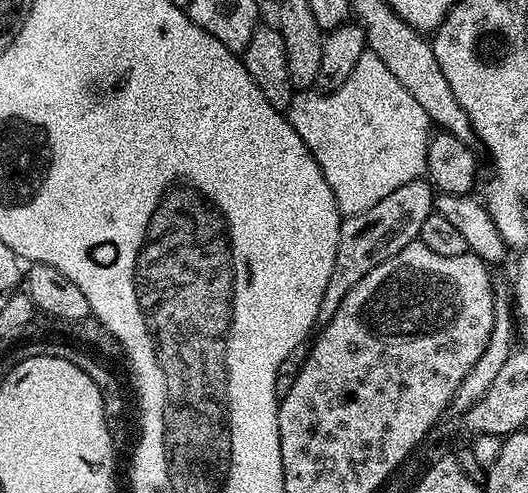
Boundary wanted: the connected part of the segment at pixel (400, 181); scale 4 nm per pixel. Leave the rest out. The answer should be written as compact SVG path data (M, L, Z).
M364 51L362 58L358 58L358 66L354 66L350 78L346 78L346 82L342 82L342 86L331 90L297 91L293 95L286 115L288 121L294 126L298 138L302 138L302 142L306 142L310 154L314 154L326 182L334 194L334 202L338 206L341 217L362 214L362 210L370 210L370 206L378 206L378 202L382 202L382 198L386 198L389 194L394 194L394 190L398 190L398 186L406 186L410 182L421 179L428 171L428 141L430 139L428 128L430 129L430 121L426 110L422 110L422 106L418 106L418 101L402 87L402 82L398 82L398 78L394 78L394 74L390 74L389 68L382 63L382 58L378 58L378 54L373 52Z

